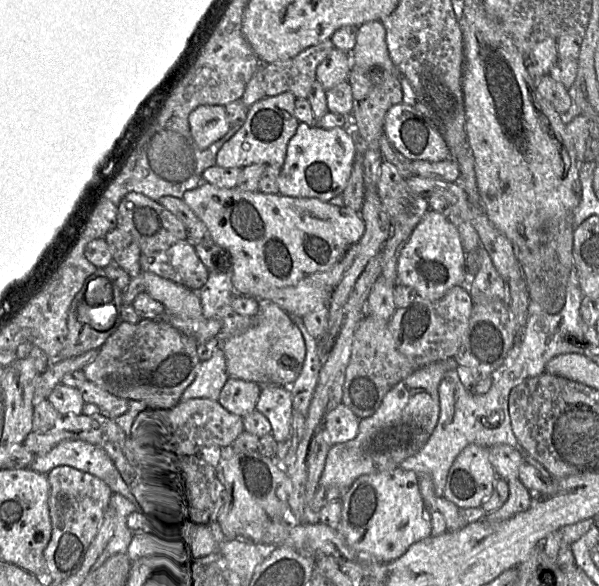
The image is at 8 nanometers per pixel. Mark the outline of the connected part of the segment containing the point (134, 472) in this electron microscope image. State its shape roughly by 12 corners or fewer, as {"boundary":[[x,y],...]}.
{"boundary":[[64,416],[23,447],[102,448],[155,517],[207,519],[217,469],[138,449],[116,422]]}

